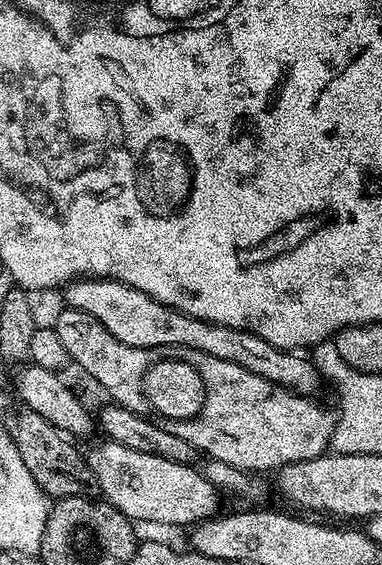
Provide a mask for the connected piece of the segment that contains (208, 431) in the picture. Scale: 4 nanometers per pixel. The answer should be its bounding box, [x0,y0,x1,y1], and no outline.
[164,348,336,474]

